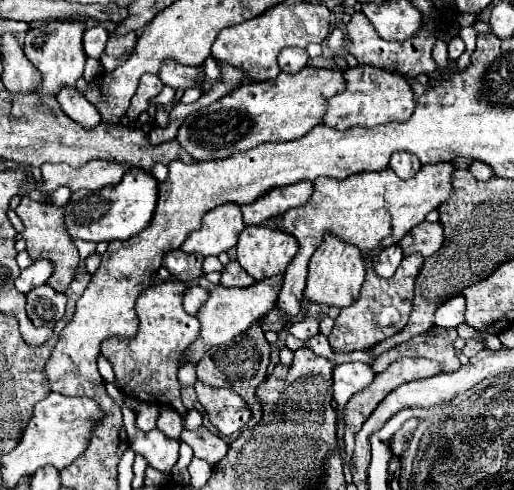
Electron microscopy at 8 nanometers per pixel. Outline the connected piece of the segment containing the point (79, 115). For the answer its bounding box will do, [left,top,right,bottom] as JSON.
[56,86,100,128]

